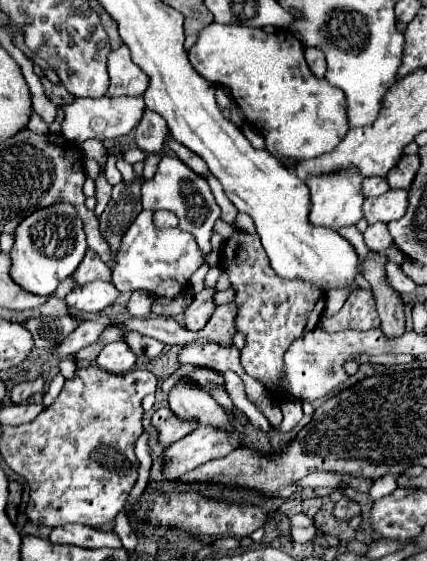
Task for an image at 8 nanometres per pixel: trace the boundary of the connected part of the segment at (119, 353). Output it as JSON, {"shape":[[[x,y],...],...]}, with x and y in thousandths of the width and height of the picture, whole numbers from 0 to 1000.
{"shape":[[[288,610],[251,613],[227,638],[232,656],[241,656],[251,663],[269,663],[269,667],[307,660],[316,652],[316,645],[321,645],[321,635],[307,627],[302,617],[288,617]]]}

